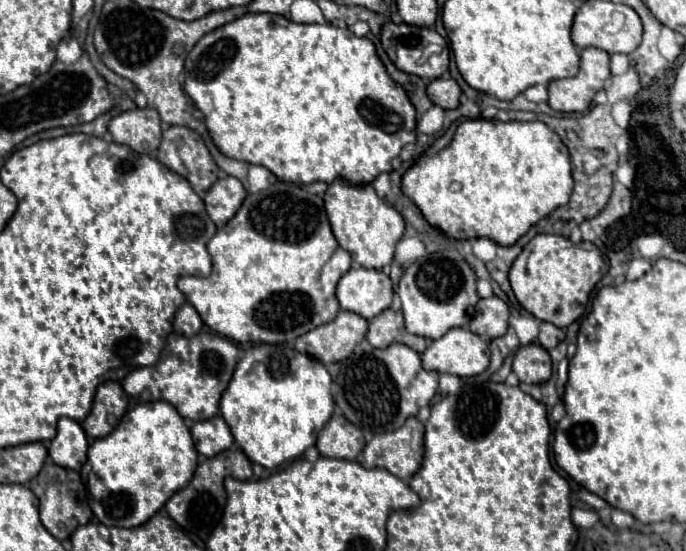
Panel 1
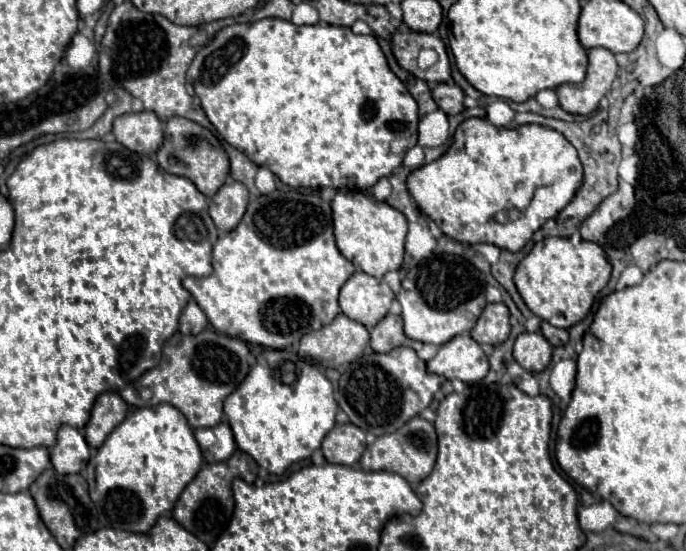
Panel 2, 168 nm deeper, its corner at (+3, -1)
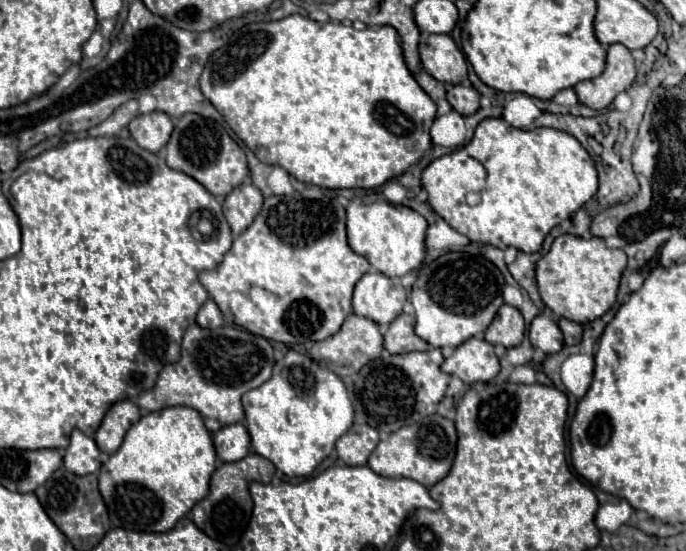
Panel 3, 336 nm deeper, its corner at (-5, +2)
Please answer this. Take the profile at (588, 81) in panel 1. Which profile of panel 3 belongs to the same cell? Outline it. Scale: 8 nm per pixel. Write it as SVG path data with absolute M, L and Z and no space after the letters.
M614 43L608 47L604 73L598 75L596 79L580 81L574 87L574 91L578 95L578 101L584 103L586 107L606 109L620 91L632 85L634 77L636 77L634 57L624 45Z

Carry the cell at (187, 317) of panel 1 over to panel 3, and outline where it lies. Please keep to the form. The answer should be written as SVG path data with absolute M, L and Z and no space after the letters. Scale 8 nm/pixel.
M208 299L202 307L200 307L200 311L198 311L198 315L196 315L196 323L198 325L202 325L204 329L216 329L216 327L222 327L222 313L220 313L220 309L218 309L218 305L212 301L212 299Z

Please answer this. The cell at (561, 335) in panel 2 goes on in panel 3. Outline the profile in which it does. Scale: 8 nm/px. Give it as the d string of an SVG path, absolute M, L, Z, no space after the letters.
M558 319L558 325L564 333L564 345L578 345L582 339L582 327L568 319Z

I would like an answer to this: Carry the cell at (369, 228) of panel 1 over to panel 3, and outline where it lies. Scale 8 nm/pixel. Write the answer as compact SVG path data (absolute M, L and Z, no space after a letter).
M377 192L362 198L354 197L346 207L346 227L352 251L366 257L368 263L386 277L402 277L408 271L420 269L426 253L424 233L428 223L410 207L394 205Z

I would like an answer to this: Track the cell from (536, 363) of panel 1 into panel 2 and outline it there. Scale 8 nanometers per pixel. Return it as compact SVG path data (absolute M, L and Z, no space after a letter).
M522 332L514 342L514 358L526 372L542 372L552 360L552 344L540 332Z

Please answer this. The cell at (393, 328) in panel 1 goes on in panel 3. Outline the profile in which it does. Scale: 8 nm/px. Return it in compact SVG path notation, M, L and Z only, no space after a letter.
M406 313L398 315L388 331L384 333L384 347L390 353L410 353L410 351L428 351L430 345L414 333L414 319Z

